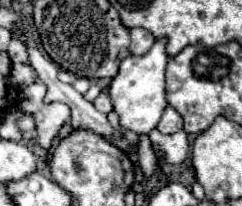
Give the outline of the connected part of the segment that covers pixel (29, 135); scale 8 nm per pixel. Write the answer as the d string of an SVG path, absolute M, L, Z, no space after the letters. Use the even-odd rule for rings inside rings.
M25 113L23 117L19 117L17 127L19 127L19 131L23 133L23 139L25 139L25 141L31 141L31 139L35 141L35 139L37 139L37 135L33 135L33 115Z

